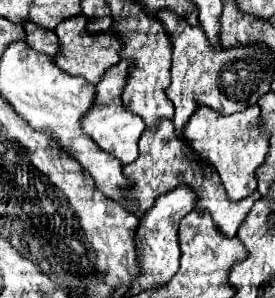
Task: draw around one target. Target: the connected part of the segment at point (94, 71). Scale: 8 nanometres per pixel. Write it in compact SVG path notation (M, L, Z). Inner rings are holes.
M84 16L68 18L58 24L56 34L60 40L60 54L56 56L56 64L64 70L70 72L72 76L84 76L88 82L98 84L100 78L108 68L112 68L116 62L120 62L120 40L116 40L116 32L100 32L96 36L88 36L86 28L88 20Z

